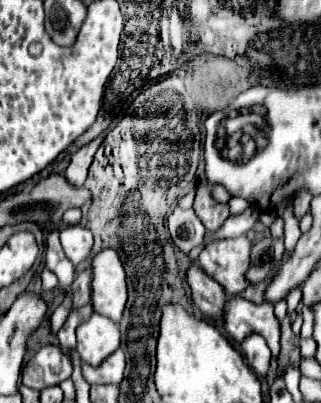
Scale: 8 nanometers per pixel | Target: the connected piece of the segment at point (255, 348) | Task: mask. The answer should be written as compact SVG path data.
M251 335L241 343L241 349L243 349L243 355L247 359L247 365L259 377L265 377L269 363L271 363L271 351L269 351L265 339L261 335Z

